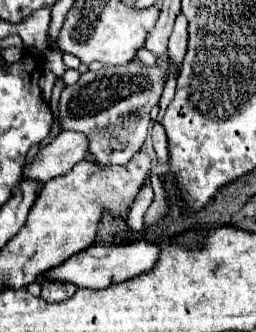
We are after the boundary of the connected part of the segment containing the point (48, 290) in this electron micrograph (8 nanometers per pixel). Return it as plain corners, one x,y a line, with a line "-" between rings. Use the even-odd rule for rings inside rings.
43,282
43,290
41,290
41,298
45,302
61,302
61,300
69,300
75,294
77,288
69,286
67,282

